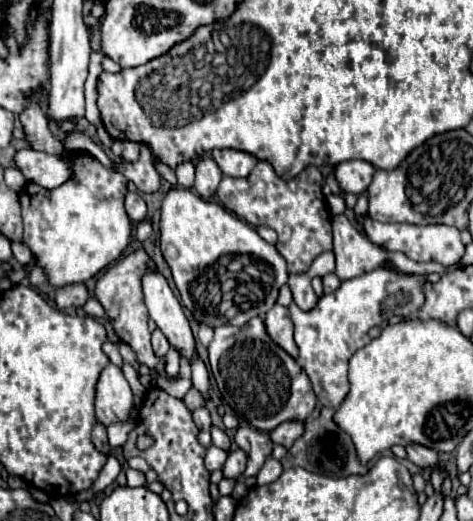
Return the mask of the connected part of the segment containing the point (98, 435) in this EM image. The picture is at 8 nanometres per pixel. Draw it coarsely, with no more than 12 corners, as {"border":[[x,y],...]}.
{"border":[[97,421],[91,435],[93,445],[109,455],[107,429]]}

